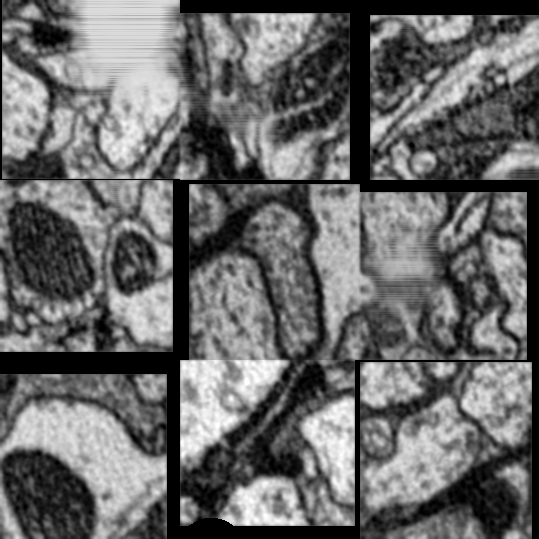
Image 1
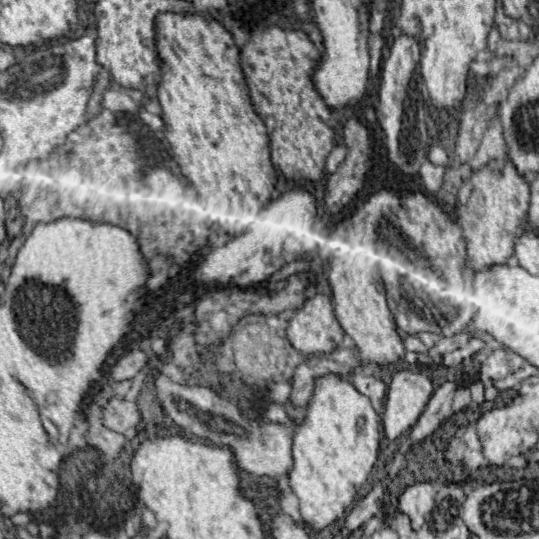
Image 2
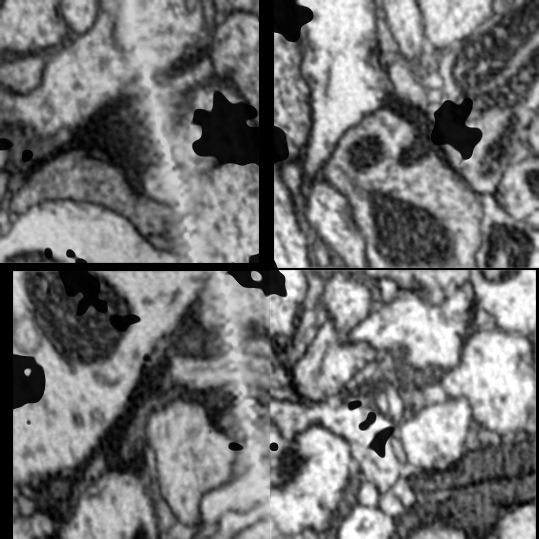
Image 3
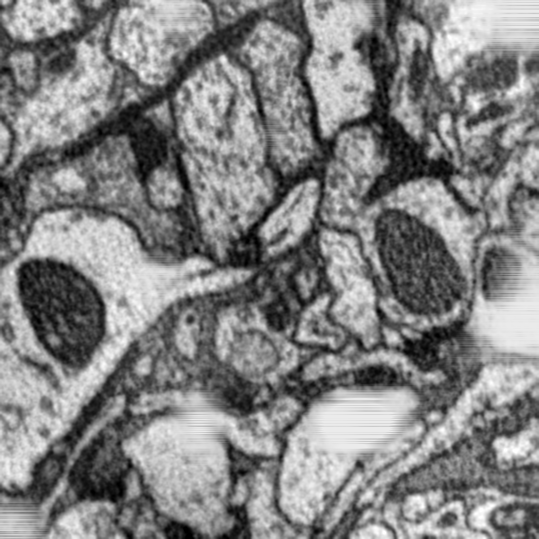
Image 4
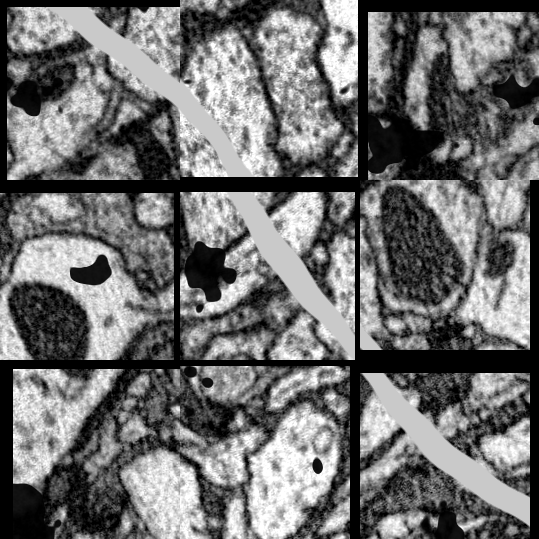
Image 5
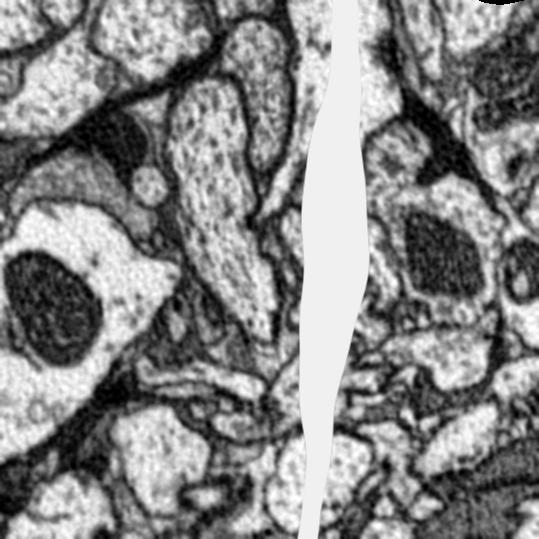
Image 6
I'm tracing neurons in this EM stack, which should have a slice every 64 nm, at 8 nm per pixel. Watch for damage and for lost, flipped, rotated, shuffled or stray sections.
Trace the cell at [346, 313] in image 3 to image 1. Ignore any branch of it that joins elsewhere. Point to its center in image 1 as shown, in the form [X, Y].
[486, 335]

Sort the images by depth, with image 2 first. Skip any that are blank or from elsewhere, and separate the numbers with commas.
2, 5, 4, 1, 6, 3

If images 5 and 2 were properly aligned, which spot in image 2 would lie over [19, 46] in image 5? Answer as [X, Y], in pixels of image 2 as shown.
[5, 40]

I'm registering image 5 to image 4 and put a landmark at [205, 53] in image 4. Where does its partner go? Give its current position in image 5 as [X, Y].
[212, 41]

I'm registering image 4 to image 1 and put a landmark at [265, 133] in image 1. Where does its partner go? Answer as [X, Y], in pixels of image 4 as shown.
[455, 120]

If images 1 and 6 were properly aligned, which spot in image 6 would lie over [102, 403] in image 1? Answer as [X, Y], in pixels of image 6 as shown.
[102, 208]

